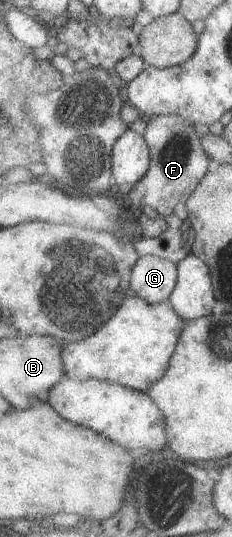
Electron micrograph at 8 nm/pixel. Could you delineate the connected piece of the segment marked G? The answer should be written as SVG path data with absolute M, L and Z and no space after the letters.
M141 256L135 265L131 289L148 302L158 304L172 296L178 284L178 264L154 256Z

